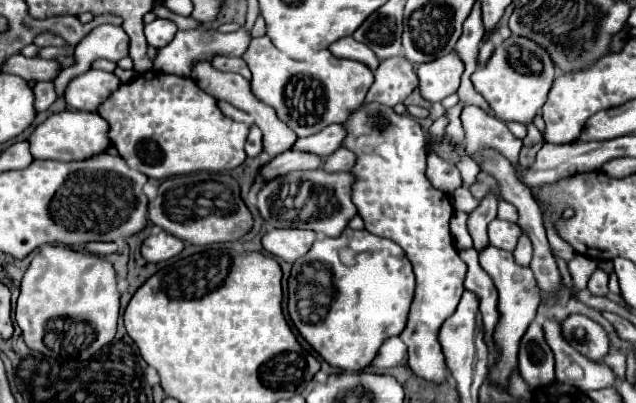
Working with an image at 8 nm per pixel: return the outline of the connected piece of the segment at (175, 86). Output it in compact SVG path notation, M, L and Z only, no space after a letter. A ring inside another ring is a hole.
M147 71L137 75L131 83L123 83L103 105L97 109L101 117L109 123L109 139L117 147L119 155L127 161L131 169L139 169L151 179L167 179L173 175L187 175L197 171L227 173L239 167L245 155L245 141L249 135L249 125L225 117L217 105L217 99L197 87L191 77L167 75L159 71Z

